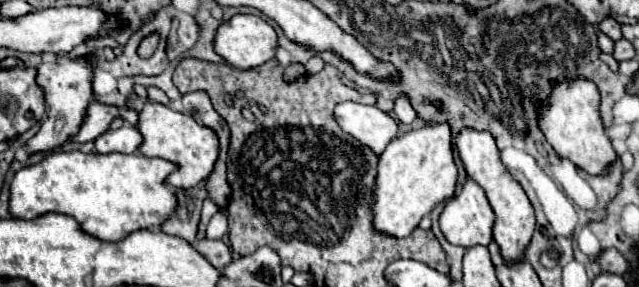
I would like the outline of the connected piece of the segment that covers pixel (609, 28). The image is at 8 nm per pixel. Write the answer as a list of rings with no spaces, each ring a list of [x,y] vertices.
[[[606,17],[606,19],[600,23],[600,31],[602,31],[604,35],[608,35],[612,41],[620,41],[620,39],[622,39],[620,23],[616,23],[612,17]]]

